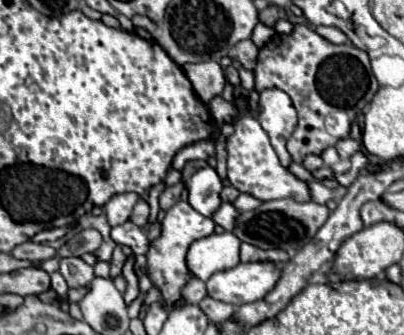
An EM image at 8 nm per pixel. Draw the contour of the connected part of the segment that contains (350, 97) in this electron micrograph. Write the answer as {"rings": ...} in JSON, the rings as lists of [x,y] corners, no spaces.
{"rings":[[[295,25],[291,35],[275,35],[265,47],[261,47],[255,67],[255,91],[277,87],[285,91],[297,113],[299,123],[287,141],[287,151],[295,163],[301,163],[305,155],[321,155],[323,149],[335,145],[337,139],[325,131],[325,117],[333,109],[345,109],[353,119],[359,113],[359,105],[369,105],[371,97],[379,89],[373,79],[369,57],[365,51],[347,45],[333,45],[317,35],[307,25]]]}

